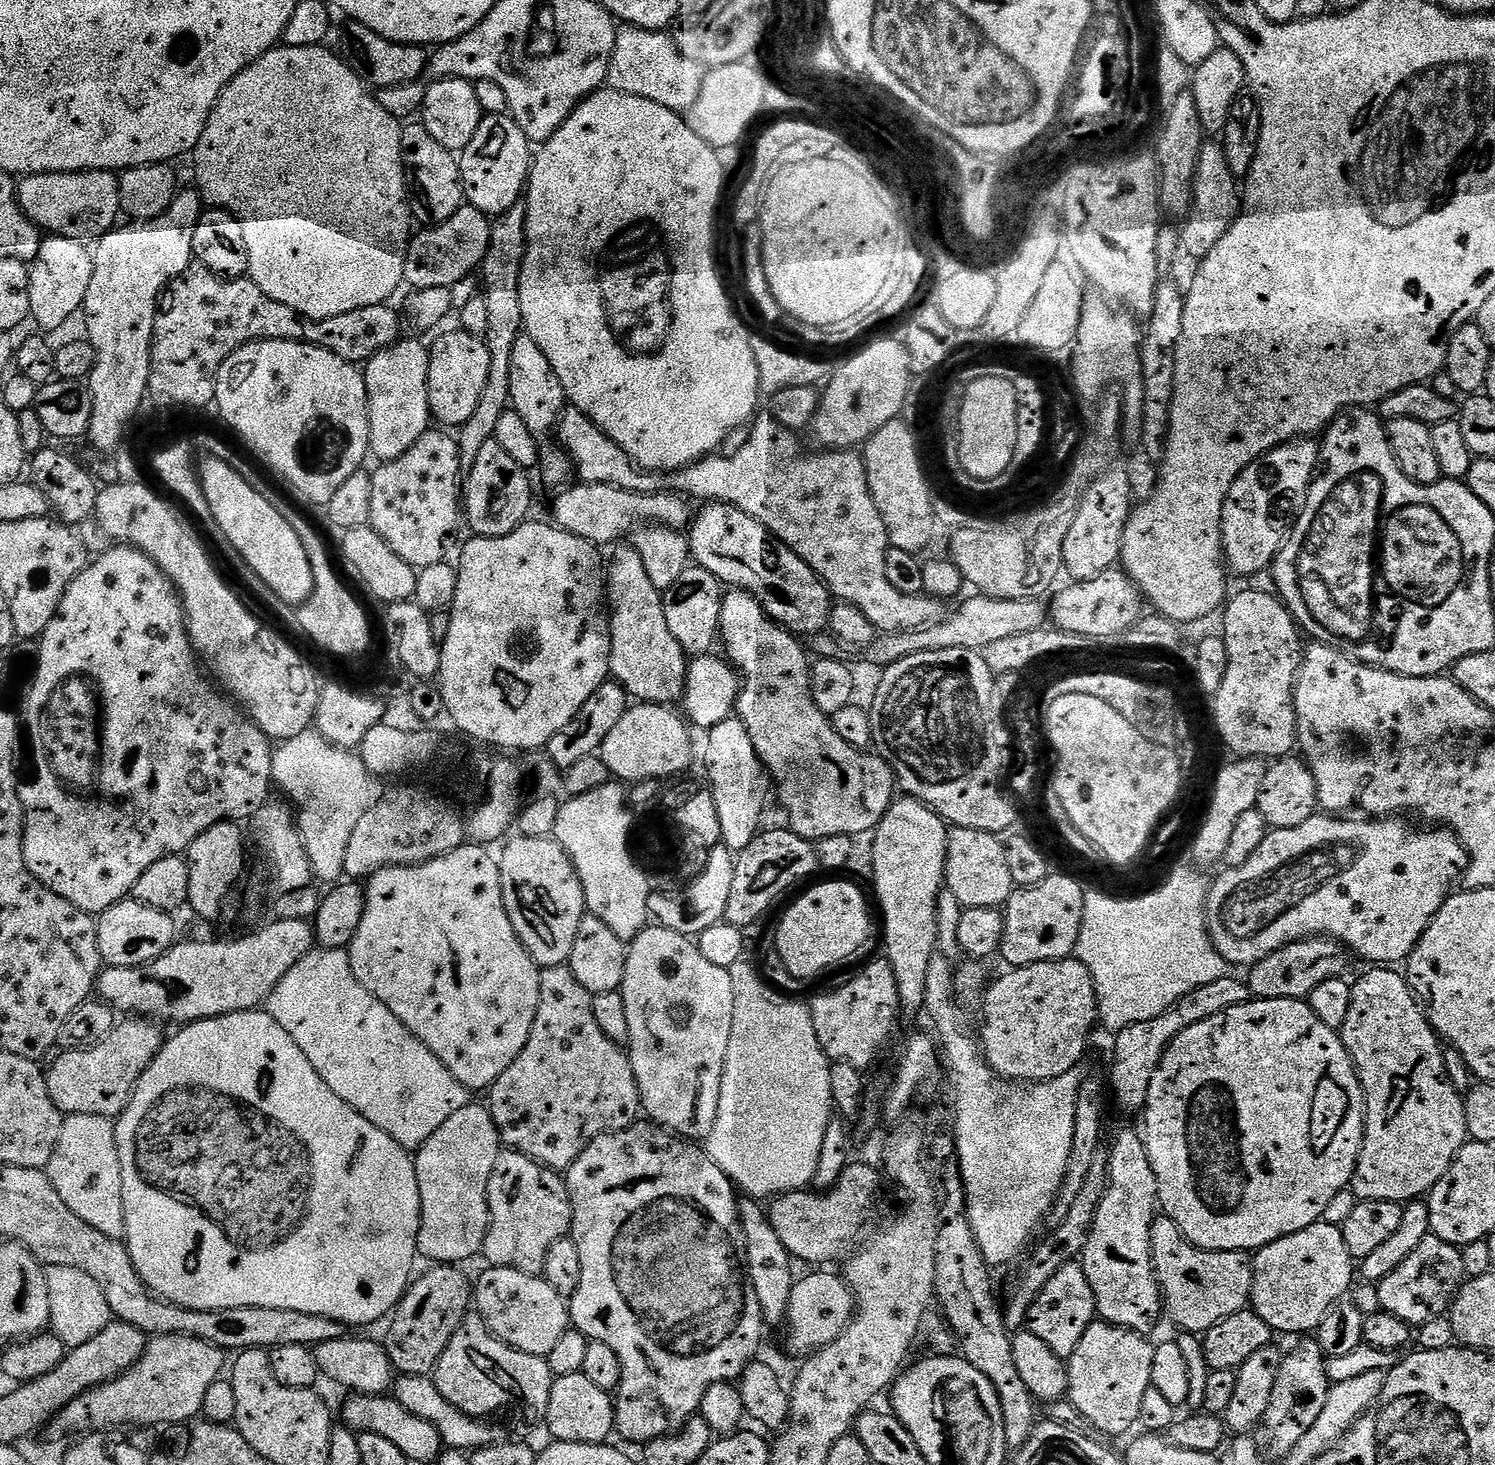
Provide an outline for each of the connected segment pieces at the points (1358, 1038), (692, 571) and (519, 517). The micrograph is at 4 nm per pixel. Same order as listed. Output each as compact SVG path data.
M1376 966L1368 971L1372 972L1358 977L1352 984L1350 1010L1346 1013L1346 1022L1342 1029L1344 1045L1350 1054L1353 1066L1356 1067L1356 1077L1359 1078L1360 1088L1364 1092L1364 1141L1360 1147L1360 1157L1352 1175L1350 1190L1356 1195L1357 1201L1381 1200L1382 1202L1405 1205L1413 1200L1427 1197L1428 1193L1432 1191L1432 1187L1446 1174L1446 1170L1450 1170L1458 1150L1462 1150L1462 1146L1469 1143L1470 1137L1466 1126L1464 1096L1457 1092L1456 1087L1452 1085L1450 1078L1446 1074L1442 1041L1432 1029L1432 1024L1428 1021L1427 1016L1424 1015L1423 1007L1420 1001L1416 999L1416 993L1408 985L1407 979L1401 973L1399 976L1396 970L1388 966Z
M688 566L669 589L662 592L666 624L679 646L689 657L706 656L717 647L720 635L720 615L725 589L710 570Z
M492 439L479 451L475 459L474 470L466 479L466 487L462 492L462 508L466 513L466 524L478 536L505 536L529 519L528 511L532 508L532 488L528 485L529 473L496 439Z

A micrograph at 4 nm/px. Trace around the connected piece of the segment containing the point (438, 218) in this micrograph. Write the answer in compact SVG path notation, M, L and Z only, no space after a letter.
M408 122L402 128L402 158L404 177L410 189L410 211L421 225L446 222L460 208L465 207L464 183L460 181L460 162L457 153L446 150L422 122Z

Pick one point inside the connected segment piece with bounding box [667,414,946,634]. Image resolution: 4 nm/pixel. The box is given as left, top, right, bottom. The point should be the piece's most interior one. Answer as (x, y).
(819, 504)

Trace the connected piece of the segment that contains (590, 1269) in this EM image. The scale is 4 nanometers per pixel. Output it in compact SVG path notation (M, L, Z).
M637 1122L626 1130L607 1132L594 1138L594 1142L590 1142L590 1146L586 1146L586 1150L582 1150L582 1154L578 1154L576 1161L566 1169L566 1183L572 1203L570 1239L574 1246L578 1246L582 1261L582 1282L570 1297L570 1324L589 1341L606 1342L606 1346L618 1354L618 1362L622 1362L622 1378L614 1393L615 1431L618 1436L620 1432L622 1439L643 1446L649 1440L678 1431L691 1416L699 1413L702 1398L706 1398L706 1390L710 1390L710 1386L739 1381L746 1366L757 1359L756 1351L760 1348L766 1325L758 1306L758 1294L754 1294L748 1273L746 1238L742 1234L740 1211L736 1205L738 1189L699 1143L685 1140L651 1122Z

